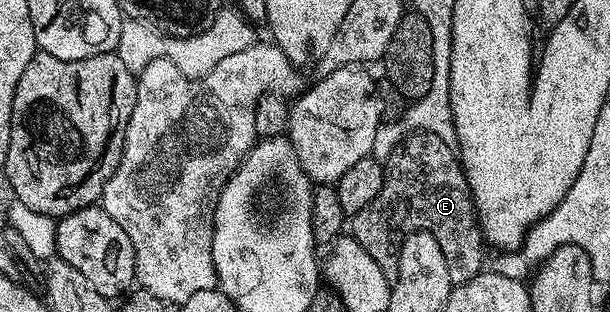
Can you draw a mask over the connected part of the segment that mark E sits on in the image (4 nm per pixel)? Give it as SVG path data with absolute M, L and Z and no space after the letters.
M416 131L405 136L385 161L384 170L384 185L376 201L372 201L368 209L360 209L348 223L349 234L368 251L368 256L384 274L397 276L398 254L409 232L432 231L442 241L446 231L479 230L461 158L455 148L449 147L435 133Z

